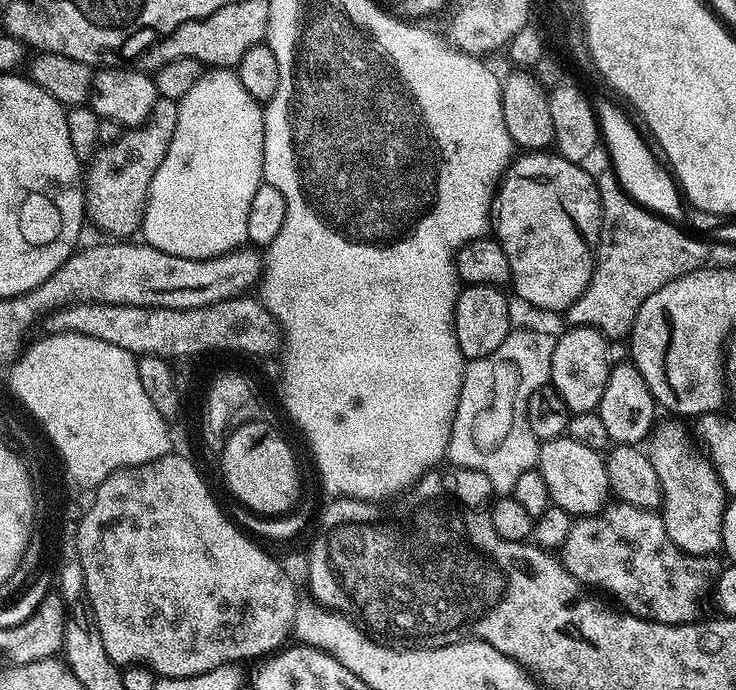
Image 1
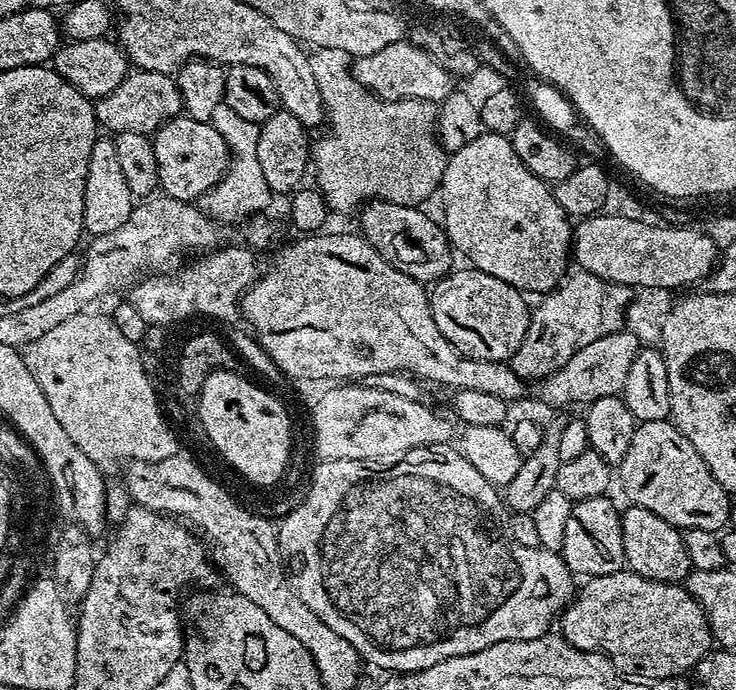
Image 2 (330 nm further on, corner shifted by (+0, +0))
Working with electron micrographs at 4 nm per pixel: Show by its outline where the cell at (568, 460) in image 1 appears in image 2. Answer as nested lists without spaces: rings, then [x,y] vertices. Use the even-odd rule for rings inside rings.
[[[628,506],[628,509],[626,507],[623,509],[620,529],[622,530],[624,562],[631,571],[638,573],[647,580],[657,580],[667,584],[687,581],[692,563],[686,554],[681,529],[674,527],[662,518],[658,518],[658,514],[635,506]]]

